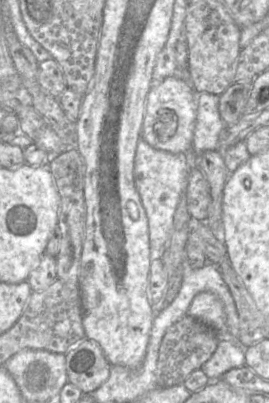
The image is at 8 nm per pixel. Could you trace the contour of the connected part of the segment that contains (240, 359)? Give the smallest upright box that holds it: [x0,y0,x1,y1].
[201,336,245,380]

